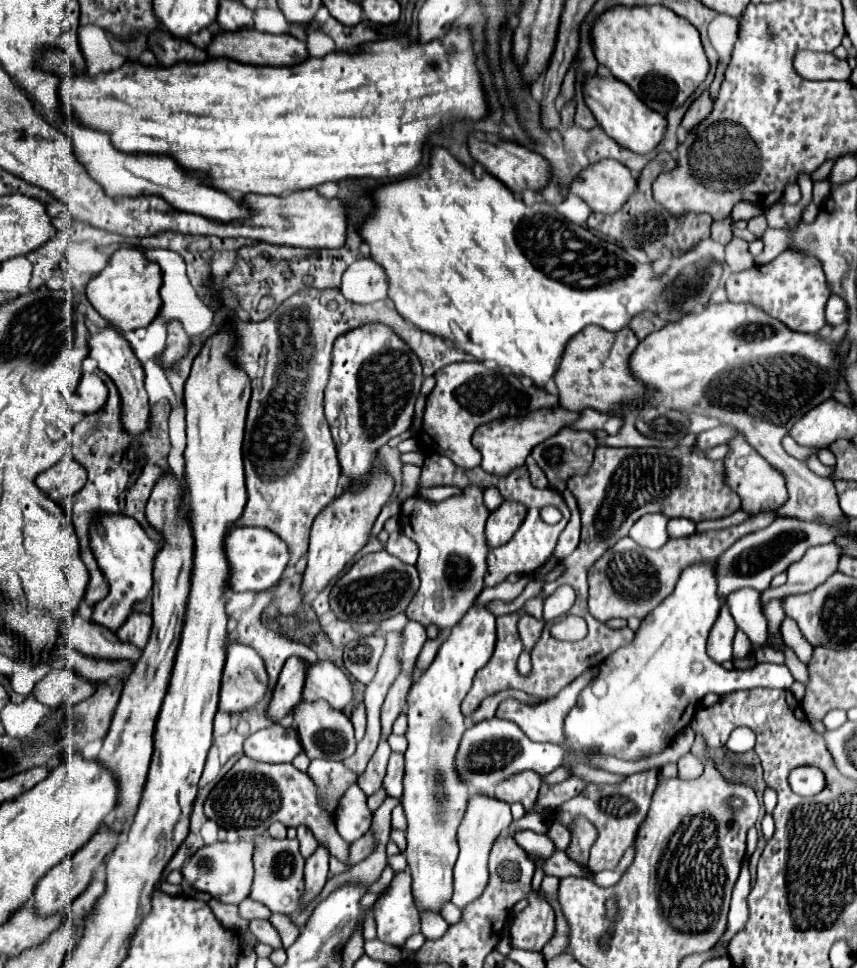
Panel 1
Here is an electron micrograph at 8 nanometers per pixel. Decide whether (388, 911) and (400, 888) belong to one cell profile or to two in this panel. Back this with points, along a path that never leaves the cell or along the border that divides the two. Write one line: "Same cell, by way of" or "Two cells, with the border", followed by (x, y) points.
Same cell, by way of (398, 901)

